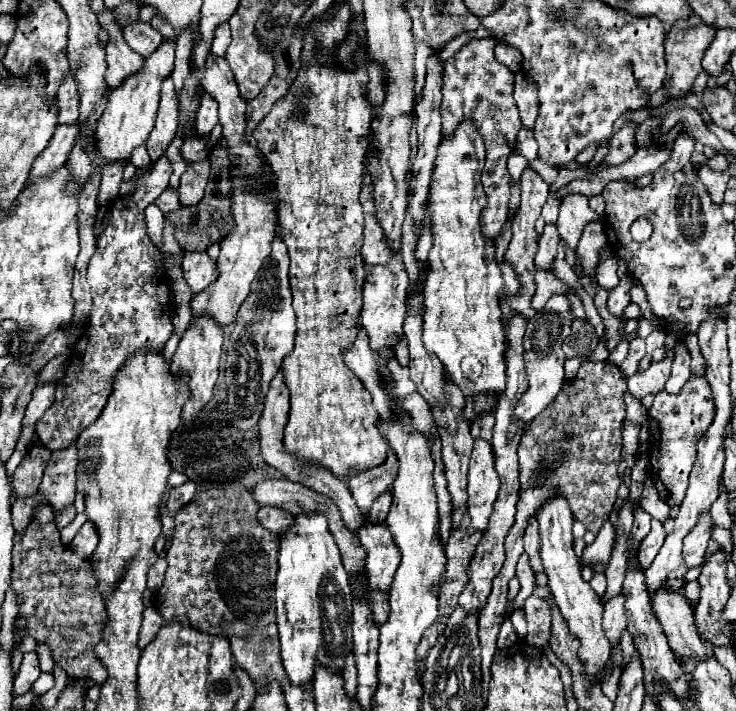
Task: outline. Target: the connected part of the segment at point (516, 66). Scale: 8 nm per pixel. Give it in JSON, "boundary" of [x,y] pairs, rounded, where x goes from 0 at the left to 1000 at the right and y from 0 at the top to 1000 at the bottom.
{"boundary":[[[674,62],[674,68],[671,68],[671,76],[674,76],[674,84],[679,87],[679,90],[685,90],[685,93],[690,93],[698,104],[701,101],[707,101],[707,90],[709,90],[709,79],[707,79],[707,73],[698,68],[696,70],[696,65],[688,65],[688,62]]]}

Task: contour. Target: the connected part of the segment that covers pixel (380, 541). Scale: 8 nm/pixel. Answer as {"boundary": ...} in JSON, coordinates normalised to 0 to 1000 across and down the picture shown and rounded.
{"boundary":[[[497,734],[495,743],[489,743],[489,765],[497,774],[500,827],[527,833],[543,793],[543,776],[538,776],[538,765],[533,765],[527,743],[522,743],[522,737]]]}

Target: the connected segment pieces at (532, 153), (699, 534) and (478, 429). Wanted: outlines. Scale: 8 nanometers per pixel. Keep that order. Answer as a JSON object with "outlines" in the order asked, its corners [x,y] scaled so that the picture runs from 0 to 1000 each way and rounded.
{"outlines":[[[[709,180],[709,183],[704,186],[701,214],[709,217],[717,228],[723,228],[723,225],[731,219],[731,203],[728,203],[728,194],[726,194],[726,186],[723,186],[723,183]]],[[[957,723],[957,729],[948,731],[946,743],[940,743],[940,748],[929,757],[929,790],[935,799],[948,799],[957,790],[959,782],[959,768],[965,759],[965,743],[967,743],[967,731],[965,723]]],[[[652,582],[652,591],[641,594],[641,613],[644,616],[658,616],[666,622],[668,616],[668,599],[671,599],[671,582]]]]}

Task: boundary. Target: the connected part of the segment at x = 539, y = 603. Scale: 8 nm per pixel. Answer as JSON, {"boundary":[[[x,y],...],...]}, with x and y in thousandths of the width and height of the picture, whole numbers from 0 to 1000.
{"boundary":[[[720,838],[712,847],[712,861],[715,861],[715,875],[717,875],[717,895],[715,903],[736,911],[747,900],[747,861],[745,850],[739,850],[736,841]]]}

